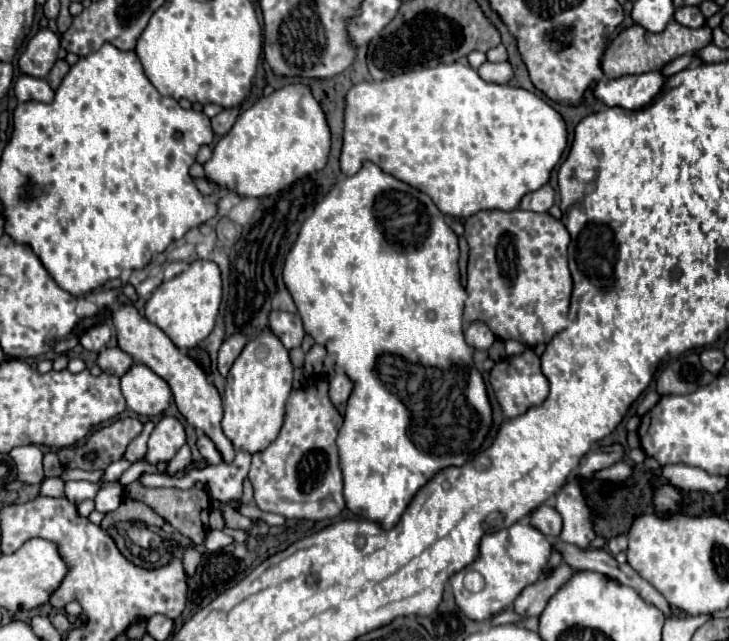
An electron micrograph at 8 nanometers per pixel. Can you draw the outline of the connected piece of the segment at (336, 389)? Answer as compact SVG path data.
M338 371L330 381L330 399L340 411L346 407L346 401L350 399L352 391L354 391L354 381L344 371Z

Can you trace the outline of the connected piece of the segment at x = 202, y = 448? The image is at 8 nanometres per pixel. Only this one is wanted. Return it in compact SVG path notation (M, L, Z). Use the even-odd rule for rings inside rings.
M198 437L198 451L200 451L200 455L202 455L210 465L220 465L220 463L224 463L220 451L216 449L216 445L214 445L208 437Z

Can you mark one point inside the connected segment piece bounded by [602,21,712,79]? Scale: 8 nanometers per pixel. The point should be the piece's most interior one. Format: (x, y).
(635, 50)

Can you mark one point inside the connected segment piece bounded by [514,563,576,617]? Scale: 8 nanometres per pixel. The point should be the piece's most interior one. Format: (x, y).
(534, 598)

